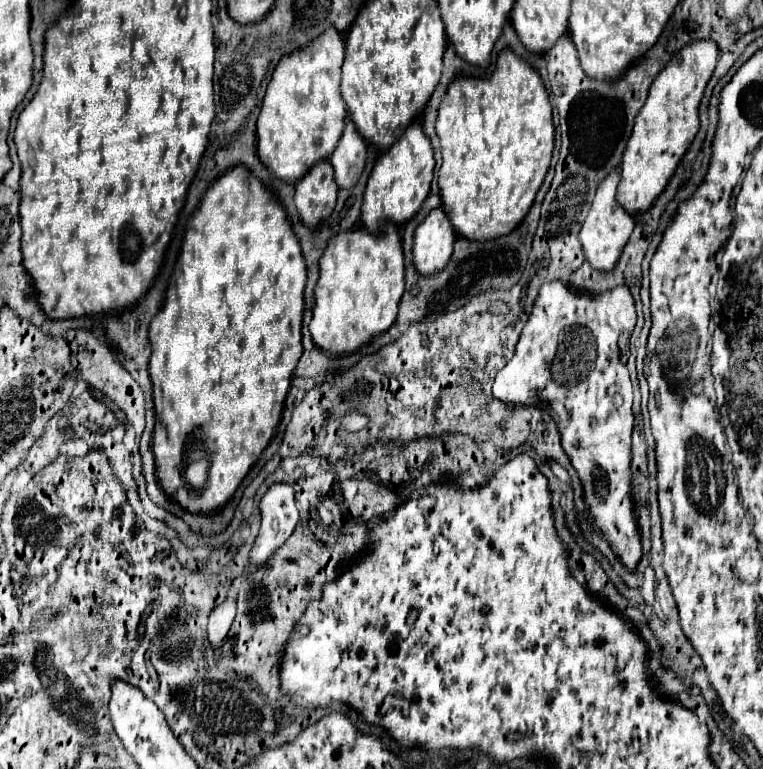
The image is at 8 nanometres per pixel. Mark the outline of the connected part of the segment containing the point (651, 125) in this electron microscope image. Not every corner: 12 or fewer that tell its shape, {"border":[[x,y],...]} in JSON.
{"border":[[686,44],[650,86],[620,166],[618,202],[644,212],[698,132],[718,64]]}

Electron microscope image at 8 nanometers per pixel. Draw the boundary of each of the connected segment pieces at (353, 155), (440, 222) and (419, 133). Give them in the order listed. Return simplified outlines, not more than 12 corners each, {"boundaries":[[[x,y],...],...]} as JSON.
{"boundaries":[[[348,120],[330,156],[336,184],[352,188],[366,160],[366,140]],[[434,208],[414,232],[414,266],[442,270],[456,230]],[[420,124],[374,164],[362,224],[404,224],[426,200],[434,150]]]}

